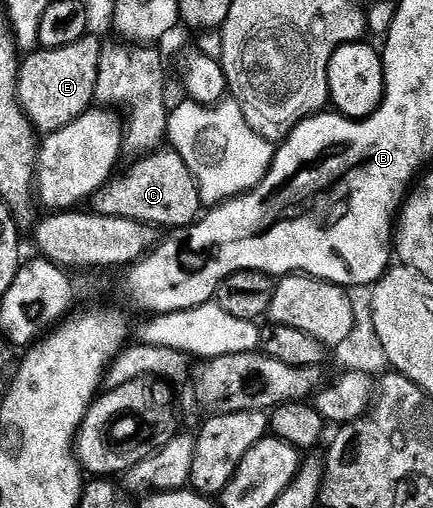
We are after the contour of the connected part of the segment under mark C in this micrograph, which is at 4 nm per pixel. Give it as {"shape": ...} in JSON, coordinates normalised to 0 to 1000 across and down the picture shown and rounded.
{"shape":[[[376,287],[363,299],[312,313],[307,321],[284,346],[266,344],[215,386],[215,415],[229,425],[321,433],[328,441],[353,441],[374,453],[436,449],[460,431],[471,404],[457,360],[413,299],[404,299],[400,289]]]}

